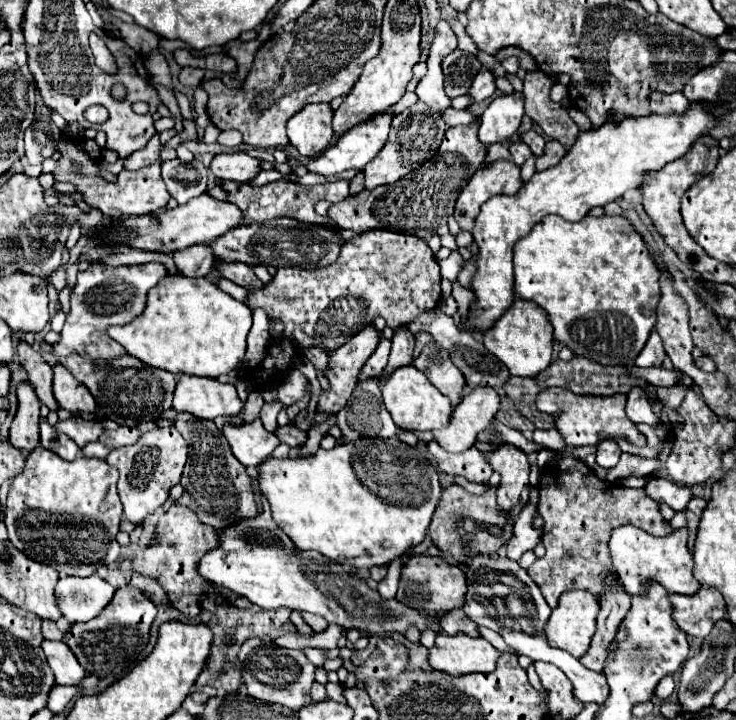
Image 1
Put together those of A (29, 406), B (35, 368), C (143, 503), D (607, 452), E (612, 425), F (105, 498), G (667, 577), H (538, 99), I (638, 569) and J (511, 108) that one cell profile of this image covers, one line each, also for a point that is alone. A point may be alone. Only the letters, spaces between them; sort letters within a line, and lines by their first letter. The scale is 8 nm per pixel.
A
B
C
D
E
F
G I
H
J

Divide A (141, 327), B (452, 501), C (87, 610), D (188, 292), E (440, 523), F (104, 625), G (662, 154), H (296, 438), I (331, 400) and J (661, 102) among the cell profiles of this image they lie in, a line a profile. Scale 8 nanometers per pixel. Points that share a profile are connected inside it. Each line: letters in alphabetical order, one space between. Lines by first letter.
A D
B E
C
F
G
H
I
J

